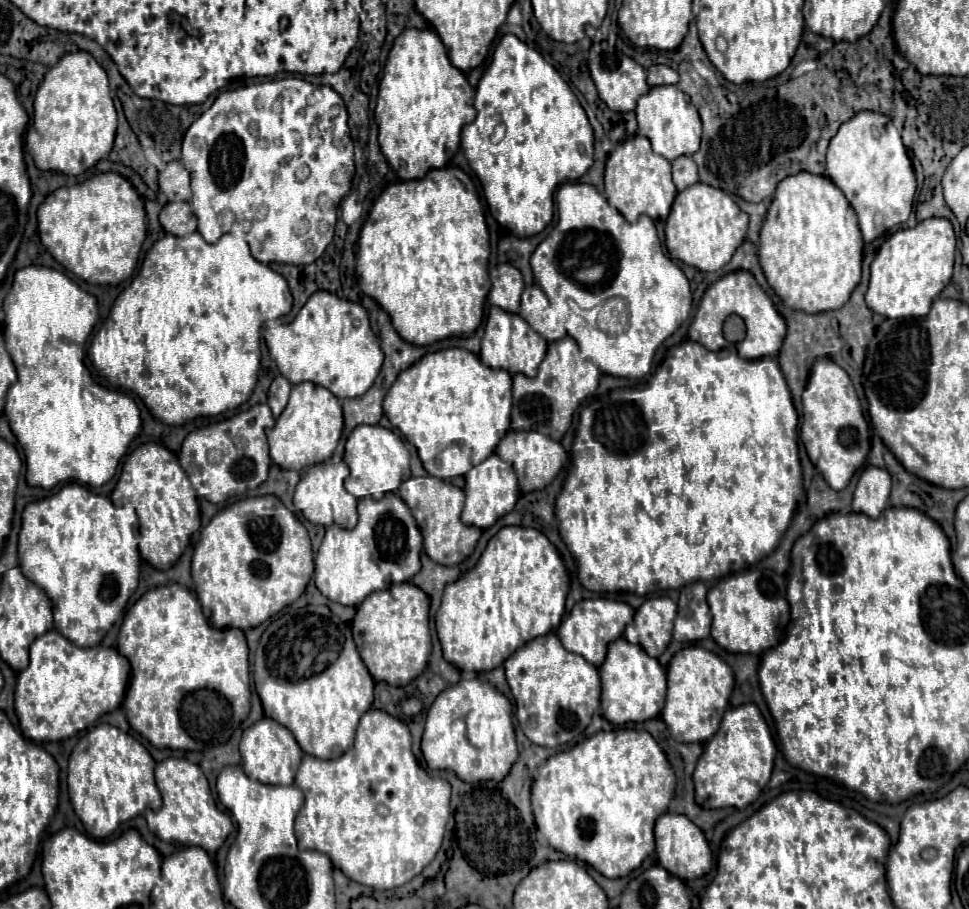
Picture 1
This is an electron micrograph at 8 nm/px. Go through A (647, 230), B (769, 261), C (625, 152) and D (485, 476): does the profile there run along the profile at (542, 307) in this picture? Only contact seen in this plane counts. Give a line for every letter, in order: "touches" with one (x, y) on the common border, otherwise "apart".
A: touches (553, 307)
B: apart
C: apart
D: apart

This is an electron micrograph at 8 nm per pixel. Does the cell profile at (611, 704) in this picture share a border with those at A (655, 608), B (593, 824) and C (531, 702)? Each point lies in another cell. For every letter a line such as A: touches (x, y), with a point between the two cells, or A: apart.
A: touches (639, 646)
B: touches (622, 726)
C: touches (600, 688)

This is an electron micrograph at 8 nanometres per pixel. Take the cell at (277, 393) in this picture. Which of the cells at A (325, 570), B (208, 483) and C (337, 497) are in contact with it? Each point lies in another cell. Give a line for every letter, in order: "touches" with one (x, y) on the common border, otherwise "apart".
A: apart
B: touches (271, 410)
C: apart

